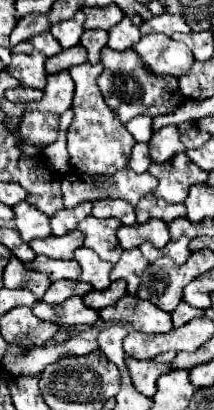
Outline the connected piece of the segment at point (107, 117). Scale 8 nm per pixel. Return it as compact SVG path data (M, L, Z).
M103 63L91 65L75 65L69 69L73 81L75 81L75 99L73 99L73 121L67 129L67 147L71 155L73 169L89 175L113 175L127 167L127 161L131 157L131 149L135 145L135 139L125 129L125 125L119 123L115 113L105 105L101 91L97 87L97 77L103 71Z

